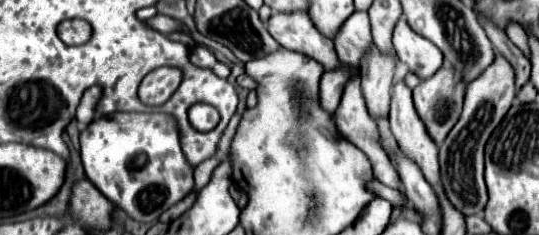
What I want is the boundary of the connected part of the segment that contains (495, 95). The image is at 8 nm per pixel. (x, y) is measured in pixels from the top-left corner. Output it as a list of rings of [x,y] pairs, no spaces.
[[[495,51],[493,63],[467,85],[463,113],[439,149],[441,183],[445,187],[449,201],[463,215],[483,213],[487,205],[487,187],[483,179],[483,149],[493,129],[501,123],[503,115],[509,111],[513,99],[515,99],[513,67],[499,51]]]

